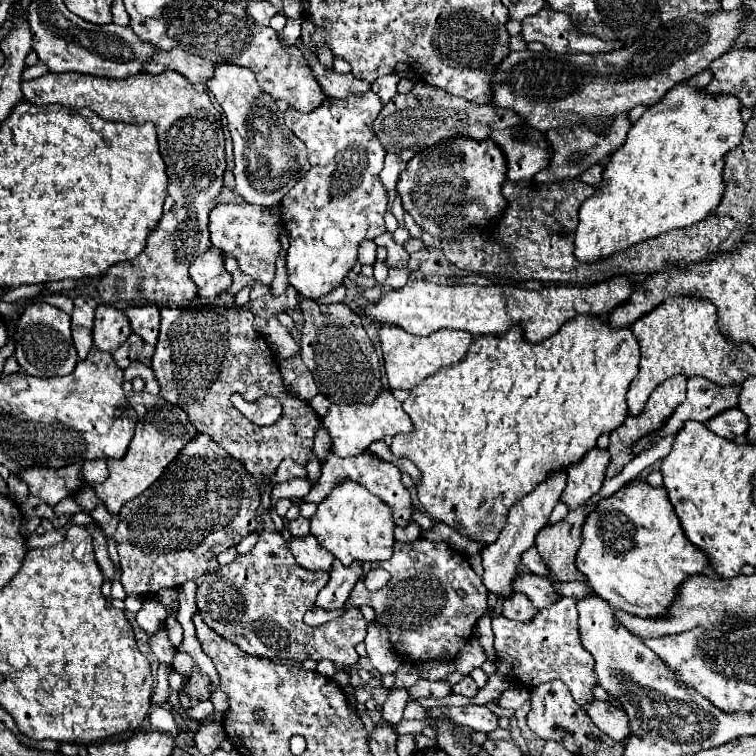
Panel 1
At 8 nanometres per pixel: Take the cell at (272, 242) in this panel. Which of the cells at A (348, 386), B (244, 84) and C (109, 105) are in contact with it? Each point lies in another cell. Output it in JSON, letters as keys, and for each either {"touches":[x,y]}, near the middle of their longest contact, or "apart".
{"A":"apart","B":{"touches":[257,204]},"C":{"touches":[208,223]}}

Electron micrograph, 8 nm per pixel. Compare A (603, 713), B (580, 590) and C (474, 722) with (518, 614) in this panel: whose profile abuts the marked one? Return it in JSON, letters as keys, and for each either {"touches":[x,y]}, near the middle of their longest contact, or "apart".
{"A":"apart","B":"apart","C":"apart"}

